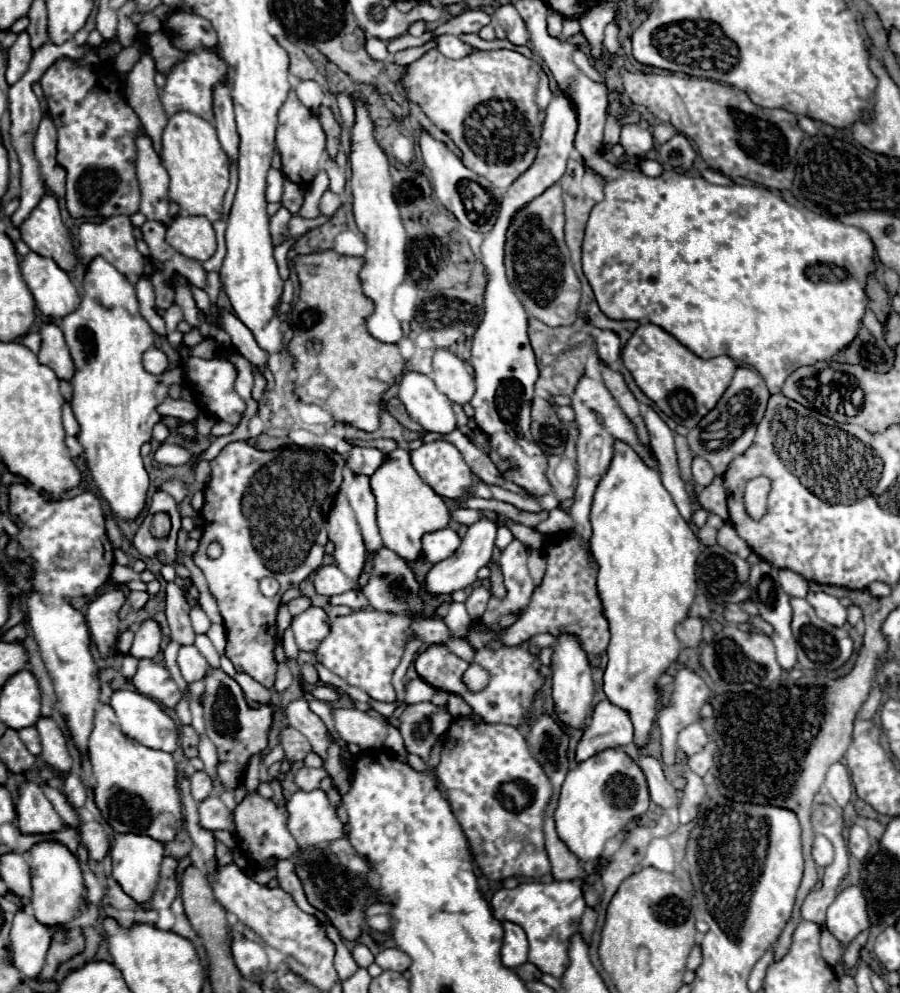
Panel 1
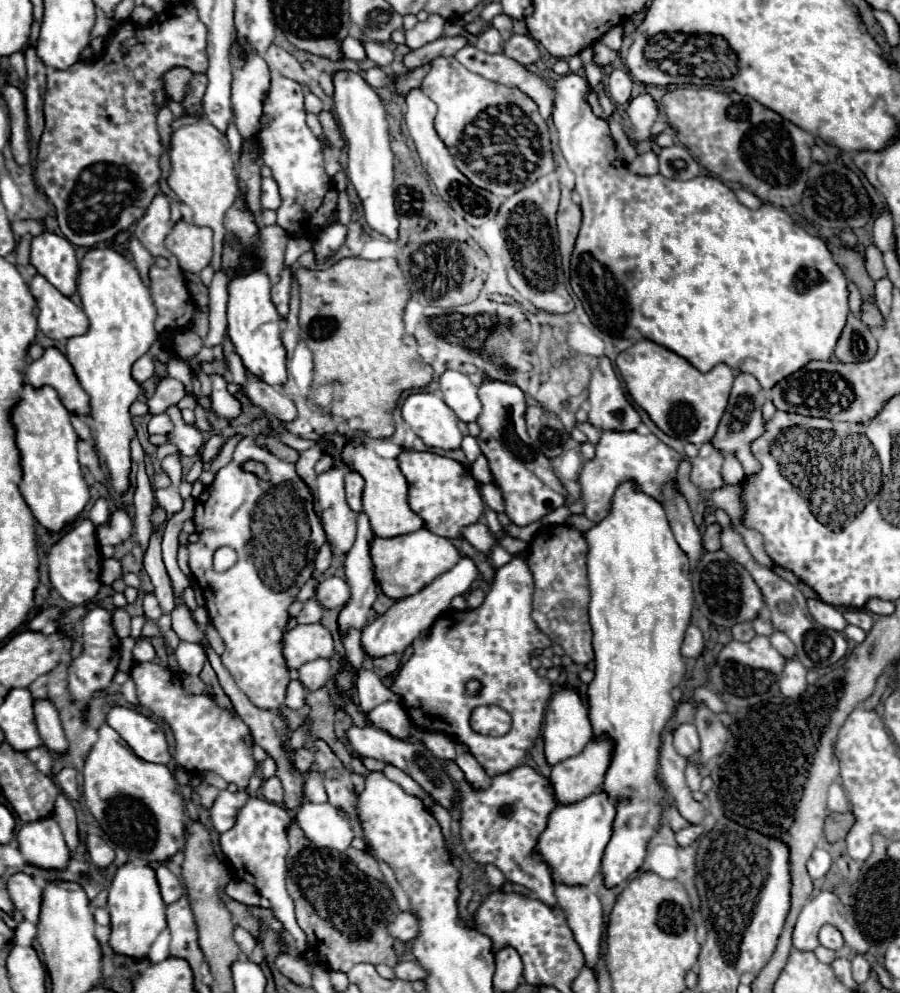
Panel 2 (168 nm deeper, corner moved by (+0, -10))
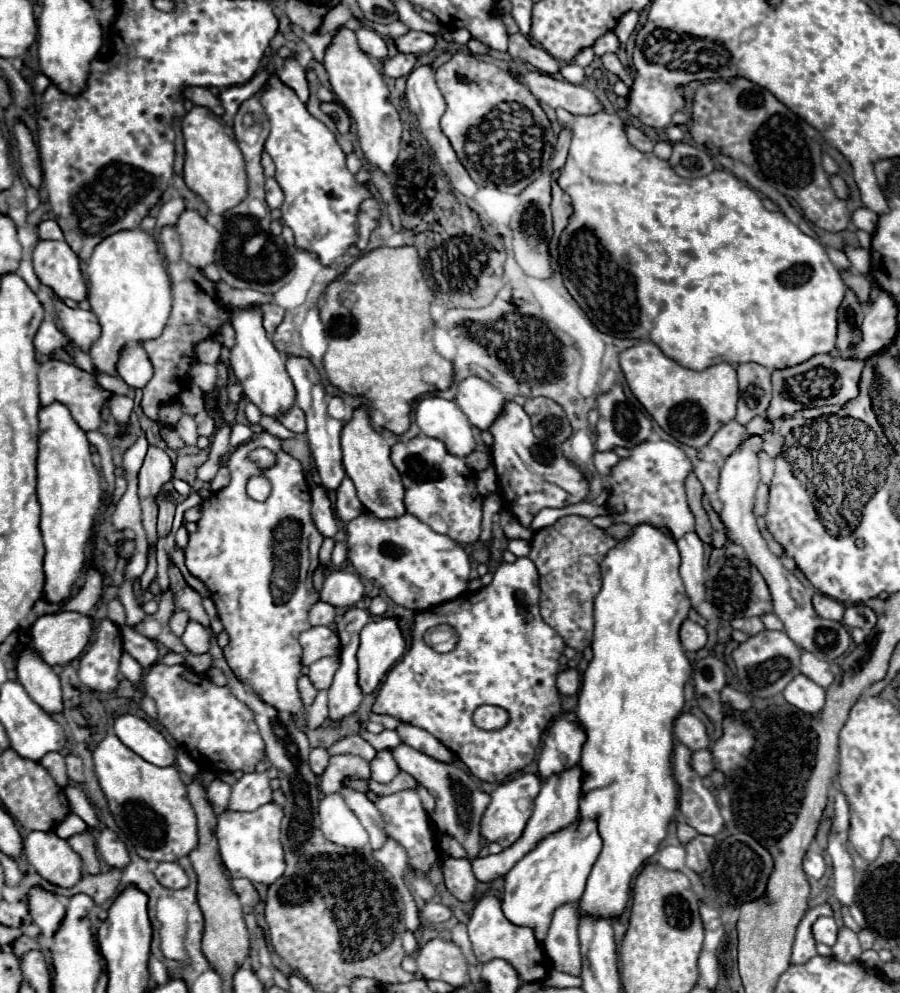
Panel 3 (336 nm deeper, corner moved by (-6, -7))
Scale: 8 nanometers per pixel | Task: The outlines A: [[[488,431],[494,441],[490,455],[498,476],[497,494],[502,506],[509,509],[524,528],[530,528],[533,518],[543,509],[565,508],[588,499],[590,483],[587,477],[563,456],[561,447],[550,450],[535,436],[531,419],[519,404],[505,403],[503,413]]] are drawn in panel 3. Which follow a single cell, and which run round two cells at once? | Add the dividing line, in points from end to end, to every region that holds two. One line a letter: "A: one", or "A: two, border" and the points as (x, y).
A: one

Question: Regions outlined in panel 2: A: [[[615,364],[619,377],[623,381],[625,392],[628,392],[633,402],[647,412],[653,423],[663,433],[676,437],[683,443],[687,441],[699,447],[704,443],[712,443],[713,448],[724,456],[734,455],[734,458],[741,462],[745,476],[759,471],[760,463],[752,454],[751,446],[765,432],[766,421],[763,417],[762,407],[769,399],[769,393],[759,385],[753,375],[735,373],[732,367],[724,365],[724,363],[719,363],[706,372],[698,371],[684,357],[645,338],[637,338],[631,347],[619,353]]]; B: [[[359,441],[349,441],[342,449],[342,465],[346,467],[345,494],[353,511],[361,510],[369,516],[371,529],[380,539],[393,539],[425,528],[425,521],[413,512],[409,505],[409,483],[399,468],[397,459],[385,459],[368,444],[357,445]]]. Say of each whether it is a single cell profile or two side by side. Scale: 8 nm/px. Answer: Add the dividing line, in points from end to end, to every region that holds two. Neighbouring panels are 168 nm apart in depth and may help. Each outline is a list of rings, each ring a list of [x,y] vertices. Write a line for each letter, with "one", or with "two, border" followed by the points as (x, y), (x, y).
A: two, border (736, 373), (722, 417), (717, 423), (716, 431), (710, 441)
B: two, border (347, 469), (356, 470), (364, 479), (361, 495), (362, 509)

